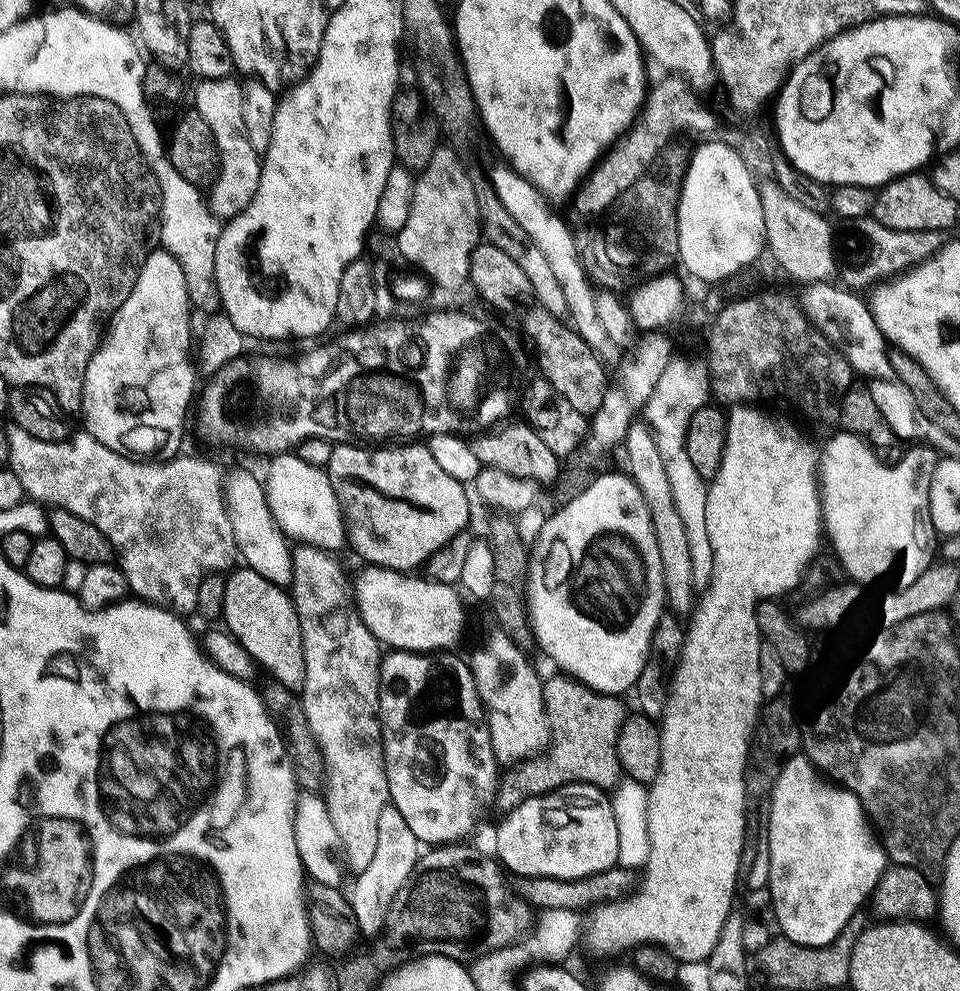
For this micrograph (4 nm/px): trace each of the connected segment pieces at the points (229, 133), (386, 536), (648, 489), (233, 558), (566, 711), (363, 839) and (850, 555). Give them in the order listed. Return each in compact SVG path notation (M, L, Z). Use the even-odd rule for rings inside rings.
M232 79L224 84L221 80L202 80L195 85L196 102L194 108L201 112L210 130L214 134L214 142L220 153L219 176L210 188L207 204L213 215L221 222L240 216L254 202L260 189L260 169L262 156L254 150L250 138L246 134L246 122L242 114L244 105L244 89L236 92L232 88Z
M413 442L407 446L389 446L387 448L376 448L373 450L368 446L357 446L354 444L341 444L333 450L333 460L329 462L327 471L332 477L333 486L336 488L337 496L341 502L341 509L344 511L344 522L347 525L347 543L350 548L357 552L365 561L365 565L374 568L386 568L389 572L403 572L405 574L415 573L423 569L425 564L436 552L446 547L455 536L462 535L469 531L468 523L472 520L472 504L468 501L468 492L463 483L455 480L454 477L446 474L434 454L428 446L420 442Z
M631 423L628 431L629 438L628 458L631 469L628 472L646 499L646 506L654 522L655 540L658 542L659 558L662 559L669 611L680 618L691 617L698 606L698 592L693 586L693 563L690 557L689 538L682 523L682 516L678 514L677 507L674 506L669 474L666 471L661 451L658 450L654 434L647 423Z
M19 426L8 428L8 437L10 438L10 470L22 482L22 490L29 501L35 501L39 505L50 506L53 509L61 508L78 518L82 518L91 527L97 528L101 537L112 543L112 548L116 551L115 559L118 561L118 567L121 575L128 583L128 591L135 599L153 604L155 608L165 608L168 612L174 612L181 618L192 616L198 606L198 588L203 582L205 576L209 573L227 573L235 569L238 564L238 549L234 528L231 525L230 514L225 500L226 473L219 468L212 460L191 460L187 454L181 454L175 458L165 459L163 462L141 462L136 458L129 458L116 452L113 448L102 446L99 439L96 440L88 432L77 431L73 439L66 444L51 444L42 442L33 432L27 432Z
M555 675L545 679L543 688L551 746L544 755L503 775L496 799L501 813L513 812L526 801L547 796L566 785L586 784L610 792L624 778L617 758L617 738L628 717L627 705L619 697L602 695L572 677Z
M300 546L292 553L293 562L293 582L290 587L292 601L296 604L296 613L302 626L302 638L304 639L304 653L306 654L306 678L302 689L302 703L306 722L310 724L313 738L320 748L321 758L324 759L324 779L326 787L322 792L322 799L328 806L330 822L334 822L334 830L338 830L338 838L343 855L348 855L348 864L353 868L353 873L364 872L370 862L374 859L378 847L378 826L381 821L382 812L390 806L390 797L388 795L388 779L384 769L384 745L380 738L380 666L382 663L382 645L379 640L370 634L366 622L360 616L354 607L354 592L344 581L344 568L339 564L337 557L331 552L326 552L322 548Z
M836 434L829 440L832 441L822 448L820 457L820 507L824 509L823 531L827 543L828 540L832 543L841 566L852 575L849 577L853 581L892 579L896 588L914 586L914 582L918 582L918 578L932 567L934 549L938 544L938 533L930 514L930 486L941 457L932 447L912 446L907 449L909 452L904 461L891 468L856 436Z

